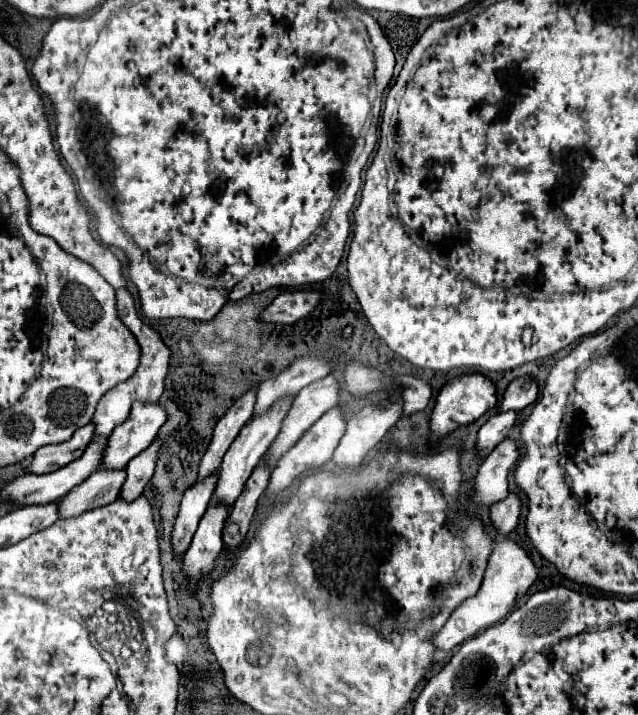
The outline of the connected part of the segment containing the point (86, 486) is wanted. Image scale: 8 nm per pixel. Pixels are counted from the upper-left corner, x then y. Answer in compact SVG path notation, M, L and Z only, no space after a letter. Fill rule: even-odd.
M99 469L85 483L77 485L73 491L69 491L69 495L65 495L59 501L59 519L69 519L89 509L113 503L121 495L123 483L125 483L125 469L117 471Z

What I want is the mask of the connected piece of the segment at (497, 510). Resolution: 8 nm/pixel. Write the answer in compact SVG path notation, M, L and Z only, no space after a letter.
M509 493L503 501L491 505L491 521L495 531L501 535L507 535L517 527L519 515L521 515L521 499L517 493Z

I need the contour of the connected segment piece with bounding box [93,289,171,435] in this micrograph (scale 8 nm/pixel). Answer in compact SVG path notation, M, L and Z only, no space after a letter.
M117 289L117 313L119 313L119 319L129 327L129 331L133 331L133 335L135 335L135 339L137 339L137 343L141 347L141 363L139 363L137 371L133 373L133 377L129 377L127 381L119 383L117 387L113 387L109 393L105 393L99 399L97 411L93 415L93 423L95 423L95 433L97 435L109 435L117 425L121 425L129 417L133 401L157 401L161 397L163 389L165 389L165 377L169 373L171 351L163 343L161 335L153 327L145 325L139 319L135 303L133 303L133 297L131 297L131 293L127 289Z

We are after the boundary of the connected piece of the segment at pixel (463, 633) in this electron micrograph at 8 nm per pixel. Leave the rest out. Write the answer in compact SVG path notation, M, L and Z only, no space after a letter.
M513 539L497 541L489 557L489 565L487 565L481 589L477 591L475 597L469 597L465 603L461 603L453 611L445 627L433 637L433 645L439 651L451 651L453 647L471 639L479 631L503 621L507 613L511 613L511 609L519 603L519 599L529 591L529 587L537 581L537 577L539 577L539 567L531 561L525 549L521 549Z

